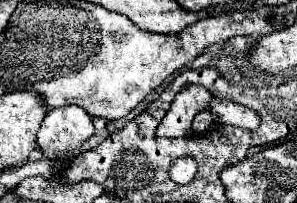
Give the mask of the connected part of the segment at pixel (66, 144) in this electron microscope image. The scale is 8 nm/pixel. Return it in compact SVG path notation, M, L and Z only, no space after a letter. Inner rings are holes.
M67 106L47 112L39 132L37 148L43 160L55 162L55 172L67 168L69 160L75 158L85 140L93 136L93 122L83 108Z

